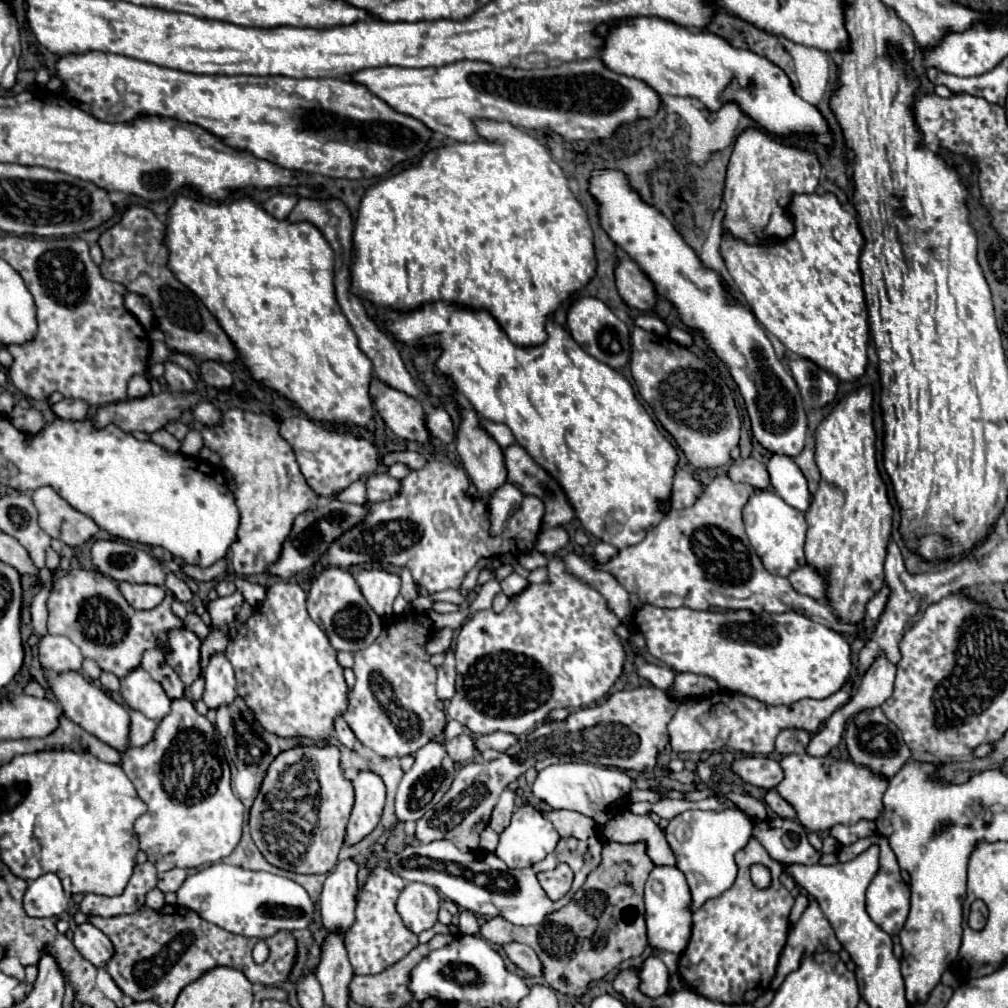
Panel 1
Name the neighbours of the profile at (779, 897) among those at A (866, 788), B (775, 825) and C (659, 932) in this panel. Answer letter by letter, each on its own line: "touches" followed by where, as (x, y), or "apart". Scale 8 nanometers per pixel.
A: apart
B: touches (767, 850)
C: touches (690, 934)

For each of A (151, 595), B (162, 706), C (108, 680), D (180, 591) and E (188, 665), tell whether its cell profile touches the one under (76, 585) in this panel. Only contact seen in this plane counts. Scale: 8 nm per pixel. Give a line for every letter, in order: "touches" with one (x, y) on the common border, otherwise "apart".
A: touches (133, 606)
B: touches (130, 671)
C: touches (112, 673)
D: touches (172, 594)
E: touches (169, 634)

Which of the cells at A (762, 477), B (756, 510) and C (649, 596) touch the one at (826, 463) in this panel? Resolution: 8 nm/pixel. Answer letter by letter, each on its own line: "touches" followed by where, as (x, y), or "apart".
A: apart
B: touches (806, 537)
C: touches (861, 614)

